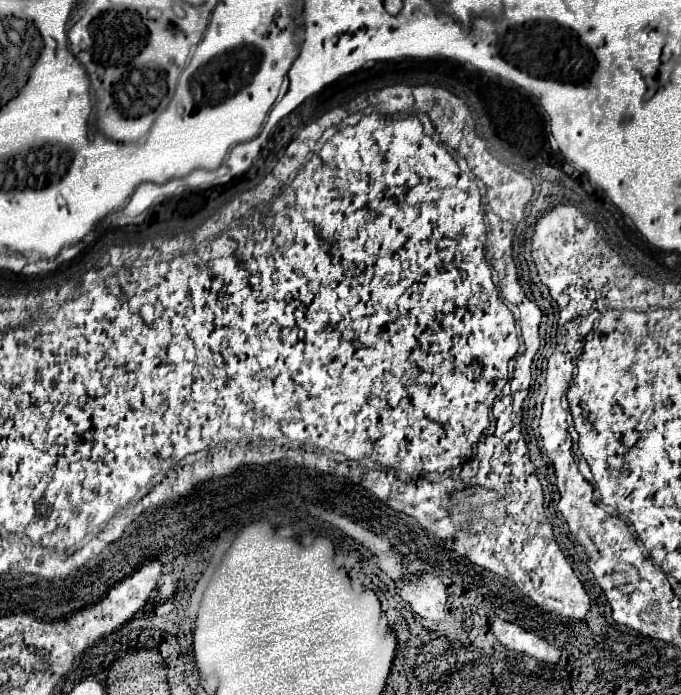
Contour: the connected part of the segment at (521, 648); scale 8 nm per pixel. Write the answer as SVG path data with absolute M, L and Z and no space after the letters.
M494 620L492 622L492 632L498 638L498 642L514 652L522 652L528 654L540 662L548 662L548 664L556 664L556 660L560 660L560 650L554 648L552 644L548 644L544 638L540 638L538 634L524 630L516 624L504 622L504 620Z

